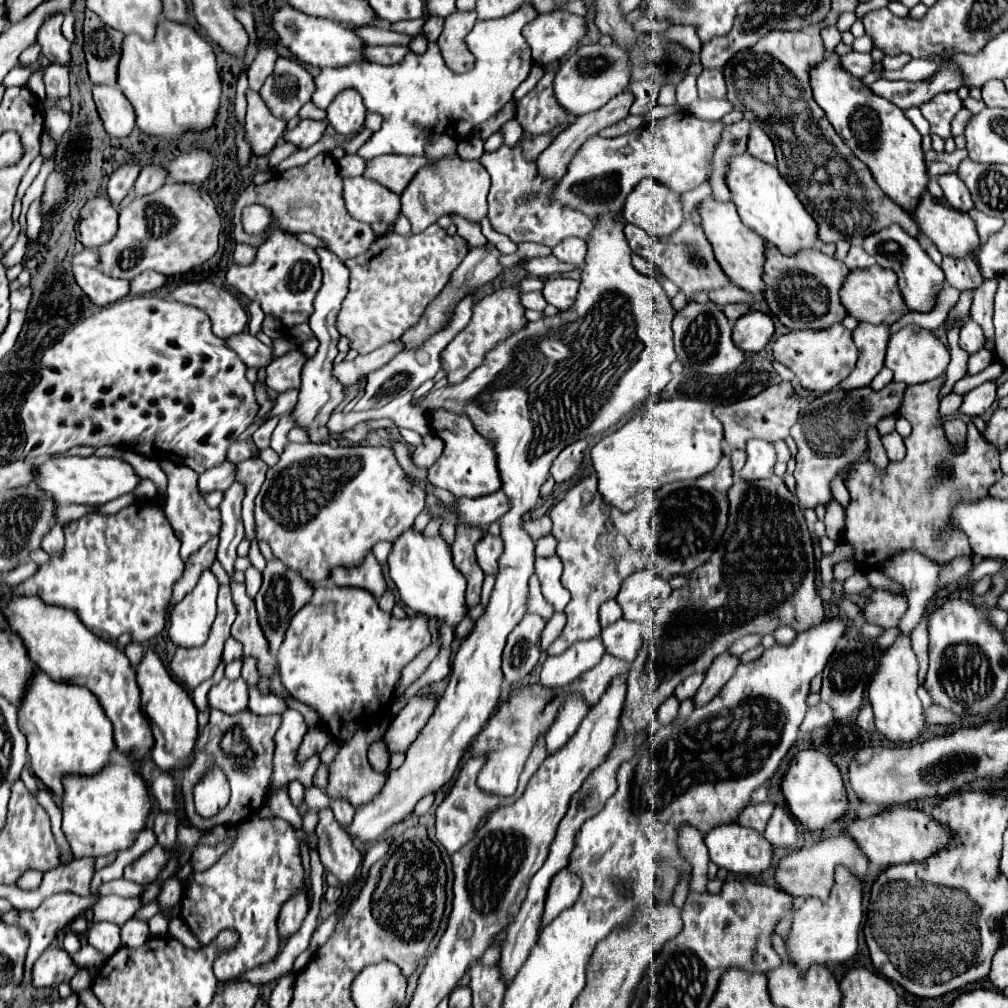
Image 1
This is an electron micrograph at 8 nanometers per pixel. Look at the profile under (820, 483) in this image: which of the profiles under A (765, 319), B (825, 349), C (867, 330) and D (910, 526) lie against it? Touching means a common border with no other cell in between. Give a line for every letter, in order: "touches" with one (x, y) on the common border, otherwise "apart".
A: apart
B: touches (827, 391)
C: touches (852, 389)
D: touches (901, 399)

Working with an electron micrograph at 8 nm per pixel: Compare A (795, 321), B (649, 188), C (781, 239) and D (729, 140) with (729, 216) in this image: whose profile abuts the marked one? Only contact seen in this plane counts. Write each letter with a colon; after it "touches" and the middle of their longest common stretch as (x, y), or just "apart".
A: touches (763, 272)
B: apart
C: touches (747, 225)
D: touches (722, 201)

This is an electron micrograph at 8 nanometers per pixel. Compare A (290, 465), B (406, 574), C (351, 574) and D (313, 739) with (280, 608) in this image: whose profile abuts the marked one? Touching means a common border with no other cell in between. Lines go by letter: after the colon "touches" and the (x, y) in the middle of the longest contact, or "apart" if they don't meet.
A: touches (294, 572)
B: apart
C: apart
D: apart

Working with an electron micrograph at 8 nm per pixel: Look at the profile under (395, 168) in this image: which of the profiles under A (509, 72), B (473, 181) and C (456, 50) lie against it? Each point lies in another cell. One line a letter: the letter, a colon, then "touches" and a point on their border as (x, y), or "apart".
A: touches (396, 153)
B: touches (413, 177)
C: apart

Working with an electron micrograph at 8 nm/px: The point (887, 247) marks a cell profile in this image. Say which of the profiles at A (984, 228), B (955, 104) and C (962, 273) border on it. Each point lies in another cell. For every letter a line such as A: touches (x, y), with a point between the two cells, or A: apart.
A: apart
B: apart
C: touches (943, 272)

